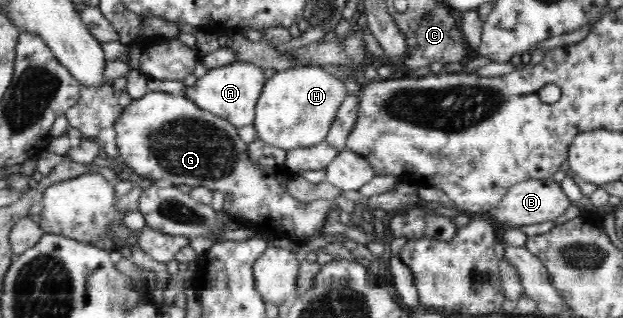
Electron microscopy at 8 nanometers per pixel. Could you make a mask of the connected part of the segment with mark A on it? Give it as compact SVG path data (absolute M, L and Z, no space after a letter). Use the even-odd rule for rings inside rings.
M236 61L228 66L208 69L202 78L197 78L194 86L185 86L183 94L186 98L196 103L196 106L214 113L216 116L225 118L238 128L253 124L255 108L259 94L263 90L264 69L252 62Z

